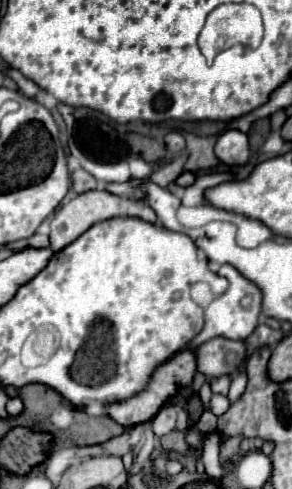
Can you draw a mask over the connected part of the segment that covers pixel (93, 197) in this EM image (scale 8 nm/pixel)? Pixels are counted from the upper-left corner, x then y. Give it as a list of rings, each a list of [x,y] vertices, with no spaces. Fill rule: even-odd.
[[[86,191],[74,199],[70,199],[66,205],[62,205],[58,209],[58,213],[52,217],[50,227],[50,249],[54,253],[62,251],[66,245],[70,245],[72,241],[76,241],[84,231],[88,231],[94,223],[98,221],[106,221],[106,219],[114,219],[114,217],[138,217],[144,219],[148,223],[156,223],[156,213],[142,201],[136,199],[122,199],[118,195],[112,195],[108,191]]]

